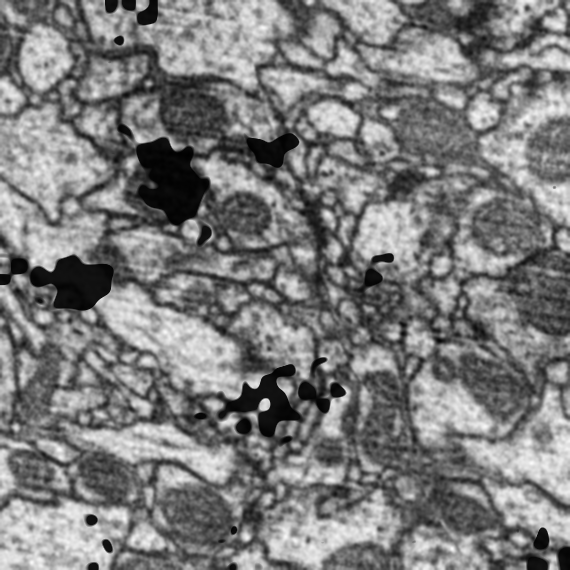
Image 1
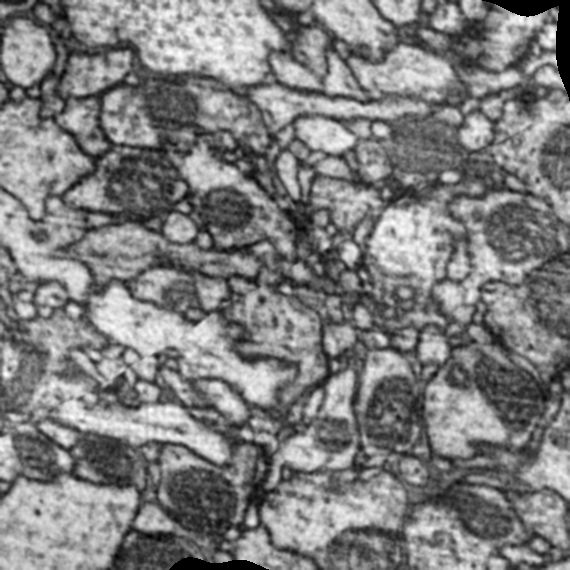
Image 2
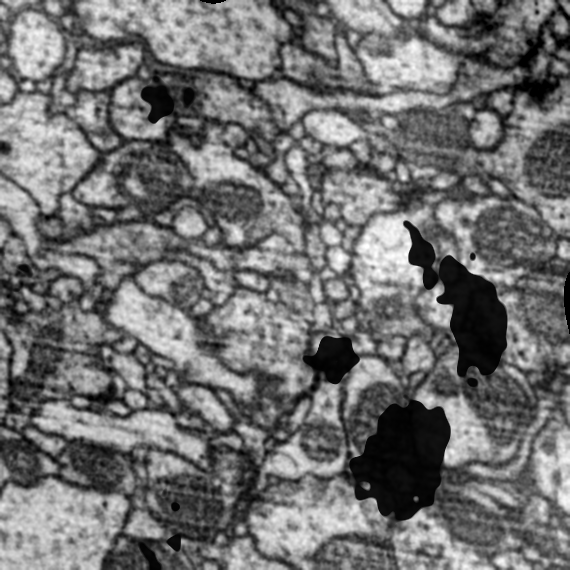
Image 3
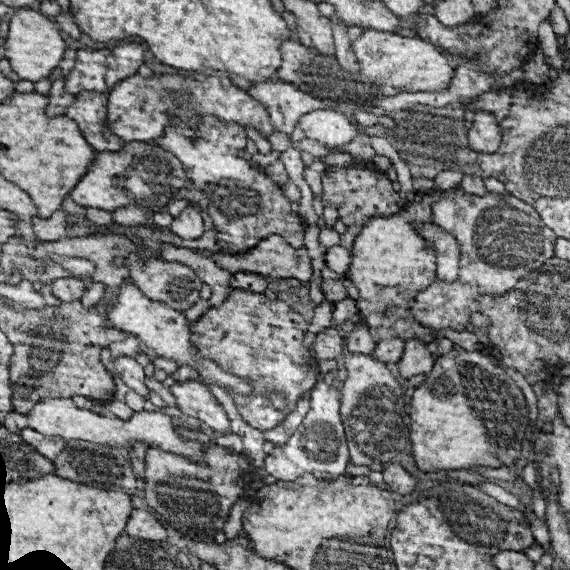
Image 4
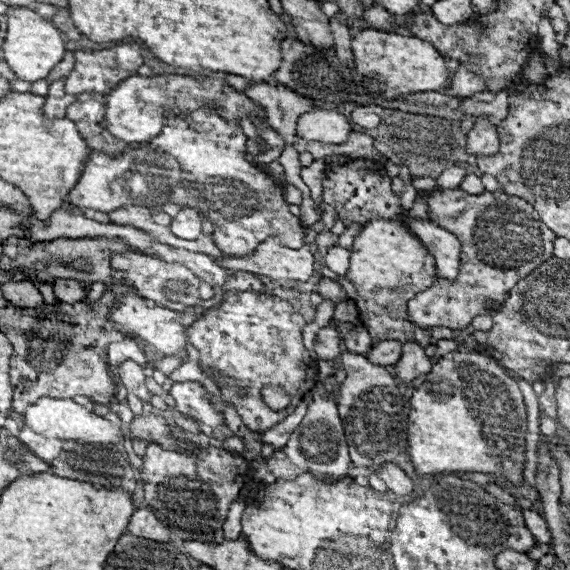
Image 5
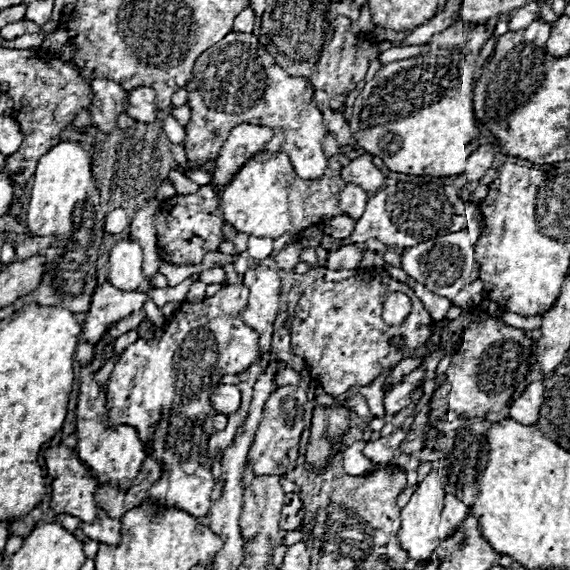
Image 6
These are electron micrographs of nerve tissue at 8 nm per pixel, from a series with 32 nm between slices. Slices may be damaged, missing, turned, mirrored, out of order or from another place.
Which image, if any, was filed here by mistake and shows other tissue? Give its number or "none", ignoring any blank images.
none

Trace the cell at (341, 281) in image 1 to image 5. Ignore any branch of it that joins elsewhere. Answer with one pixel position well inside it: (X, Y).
(330, 290)

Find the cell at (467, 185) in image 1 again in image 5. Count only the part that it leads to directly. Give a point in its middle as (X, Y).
(388, 266)

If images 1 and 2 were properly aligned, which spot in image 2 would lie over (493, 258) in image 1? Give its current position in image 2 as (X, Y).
(509, 263)

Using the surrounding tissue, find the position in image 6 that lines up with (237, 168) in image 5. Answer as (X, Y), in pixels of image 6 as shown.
(168, 348)

